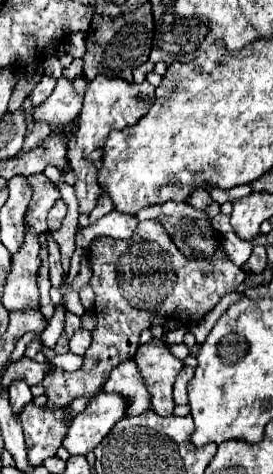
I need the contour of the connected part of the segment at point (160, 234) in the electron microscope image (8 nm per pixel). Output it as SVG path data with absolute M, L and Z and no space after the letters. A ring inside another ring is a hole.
M141 221L139 227L135 229L131 239L125 241L115 241L113 237L95 237L93 243L89 245L89 261L93 267L93 277L91 277L91 287L95 291L95 317L97 317L97 327L93 331L93 343L85 353L85 367L75 371L75 373L65 373L61 369L55 369L49 373L43 381L45 393L47 393L47 407L63 407L69 405L75 397L83 397L89 393L97 393L99 387L105 383L109 371L125 361L131 359L139 347L139 335L143 329L151 327L151 319L155 315L161 317L171 317L183 325L191 325L207 311L211 311L219 299L229 293L233 287L241 285L245 281L245 271L237 265L233 265L223 247L217 249L217 255L213 259L187 259L171 241L167 231L161 227L159 221Z

